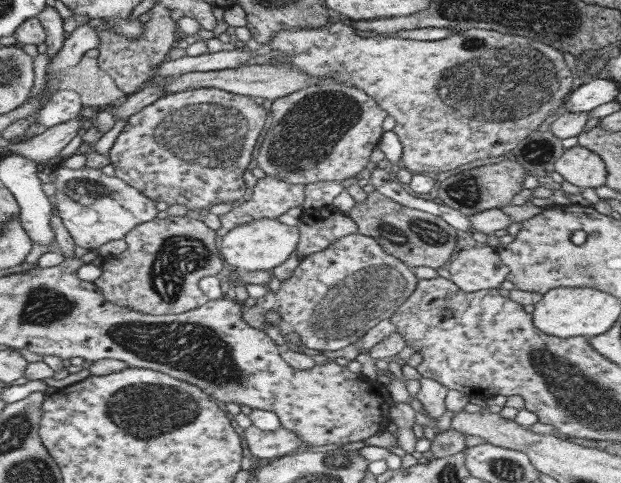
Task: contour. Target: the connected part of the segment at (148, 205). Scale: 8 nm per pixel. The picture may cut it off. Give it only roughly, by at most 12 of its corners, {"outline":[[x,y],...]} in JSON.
{"outline":[[60,163],[58,215],[75,245],[99,249],[157,218],[117,176]]}

